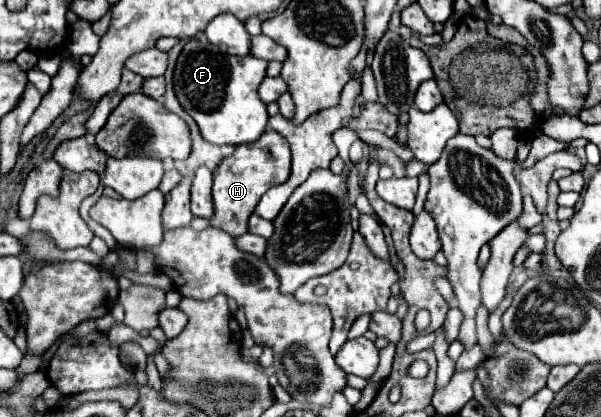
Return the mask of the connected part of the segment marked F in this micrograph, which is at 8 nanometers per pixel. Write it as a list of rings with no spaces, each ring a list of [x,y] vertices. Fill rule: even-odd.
[[[204,37],[190,39],[178,57],[174,87],[182,107],[194,117],[202,137],[214,145],[242,145],[256,141],[268,123],[266,105],[258,97],[258,85],[264,81],[268,61],[258,57],[224,55]]]

